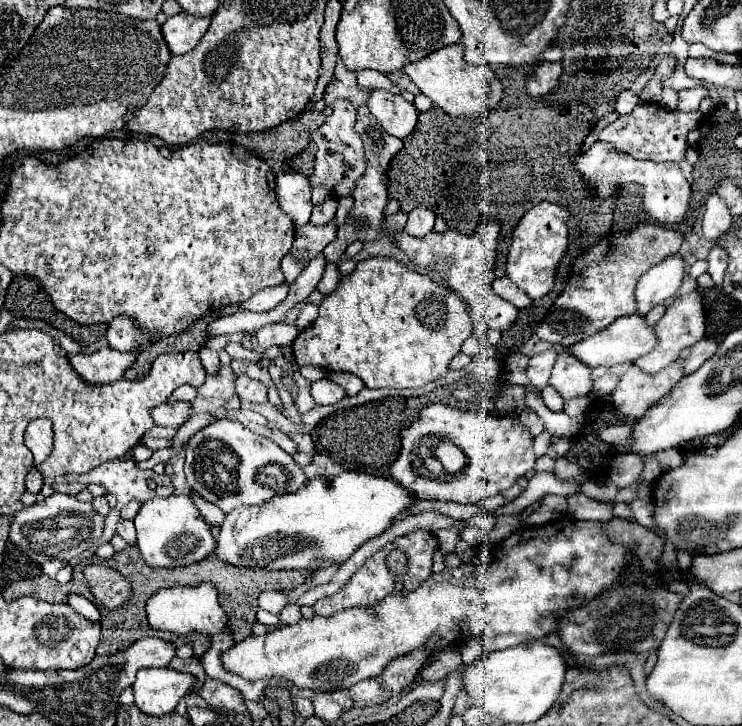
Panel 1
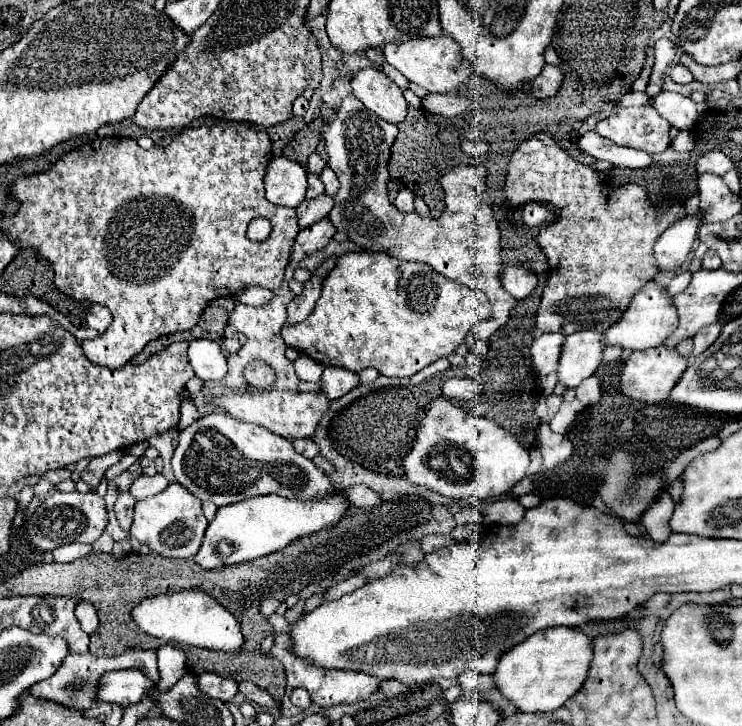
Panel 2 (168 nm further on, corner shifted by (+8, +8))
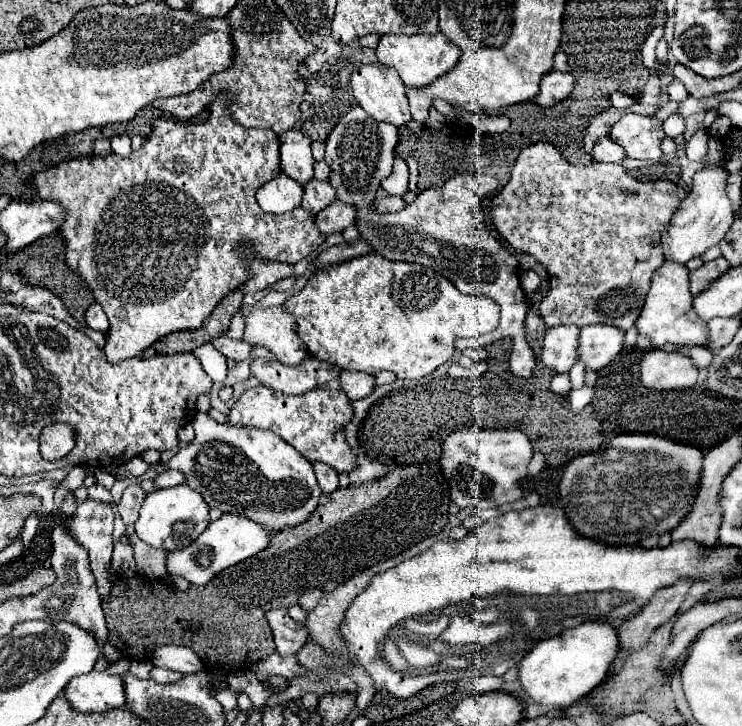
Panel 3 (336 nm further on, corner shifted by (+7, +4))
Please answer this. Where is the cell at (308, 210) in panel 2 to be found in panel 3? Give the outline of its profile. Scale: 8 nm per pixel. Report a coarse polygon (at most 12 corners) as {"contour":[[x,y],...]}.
{"contour":[[313,179],[301,207],[313,215],[335,201],[329,181]]}

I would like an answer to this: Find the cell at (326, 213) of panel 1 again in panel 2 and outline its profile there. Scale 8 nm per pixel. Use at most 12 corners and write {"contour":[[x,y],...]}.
{"contour":[[314,173],[308,175],[306,197],[318,197],[324,193],[322,181]]}

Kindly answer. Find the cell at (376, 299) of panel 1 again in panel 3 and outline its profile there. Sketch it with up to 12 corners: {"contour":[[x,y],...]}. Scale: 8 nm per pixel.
{"contour":[[367,253],[283,303],[309,355],[421,379],[499,305]]}

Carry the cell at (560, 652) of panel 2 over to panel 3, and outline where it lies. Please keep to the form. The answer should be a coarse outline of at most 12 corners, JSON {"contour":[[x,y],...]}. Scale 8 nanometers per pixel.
{"contour":[[583,623],[517,665],[533,703],[567,707],[603,681],[615,627]]}

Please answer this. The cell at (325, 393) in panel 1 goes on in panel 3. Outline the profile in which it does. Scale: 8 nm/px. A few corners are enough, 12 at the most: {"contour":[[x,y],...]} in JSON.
{"contour":[[341,371],[339,383],[351,401],[367,397],[373,375]]}

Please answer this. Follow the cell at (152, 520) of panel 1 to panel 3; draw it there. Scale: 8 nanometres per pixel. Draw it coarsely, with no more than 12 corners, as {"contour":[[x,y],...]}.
{"contour":[[189,485],[145,497],[135,533],[155,549],[191,545],[209,507]]}

